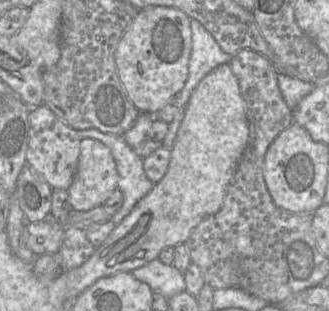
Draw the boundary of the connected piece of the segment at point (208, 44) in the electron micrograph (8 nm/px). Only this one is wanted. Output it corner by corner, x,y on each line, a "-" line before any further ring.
190,19
192,32
192,49
188,62
188,78
182,90
171,102
178,106
178,112
169,123
168,132
162,141
162,146
172,149
181,121
184,117
185,105
192,91
211,70
223,63
229,63
231,55
225,53
214,37
196,19

